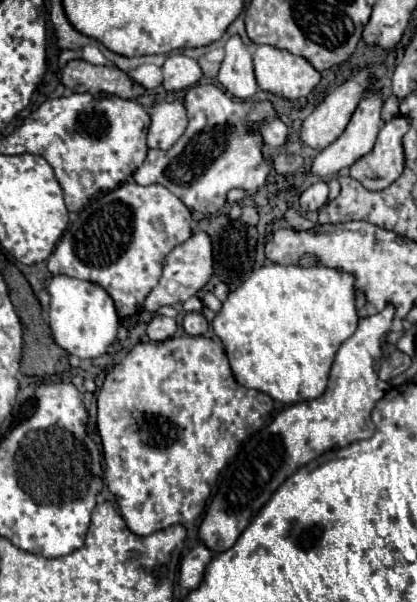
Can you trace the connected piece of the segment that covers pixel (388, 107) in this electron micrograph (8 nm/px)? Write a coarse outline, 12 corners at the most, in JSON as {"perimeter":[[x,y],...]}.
{"perimeter":[[395,95],[383,103],[383,121],[399,115],[399,99]]}

